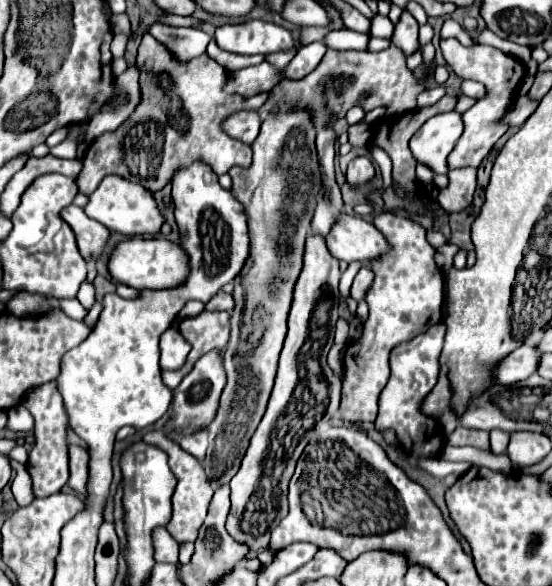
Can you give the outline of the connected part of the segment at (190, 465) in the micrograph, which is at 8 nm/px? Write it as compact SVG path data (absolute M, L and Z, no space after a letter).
M152 433L152 437L156 437L158 441L152 441L154 445L162 447L168 457L170 457L170 469L172 473L176 475L178 479L178 485L176 485L176 491L172 495L172 517L166 525L166 529L170 531L170 535L182 543L182 541L194 541L196 535L198 535L198 529L206 517L206 511L208 511L208 505L210 505L210 499L208 497L208 479L206 479L206 473L202 469L202 463L196 461L196 457L192 457L190 453L184 453L184 449L180 449L176 443L168 441L162 433Z

